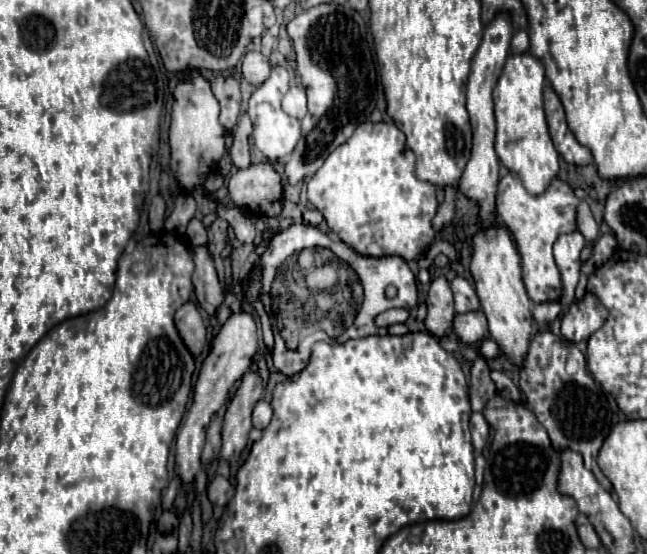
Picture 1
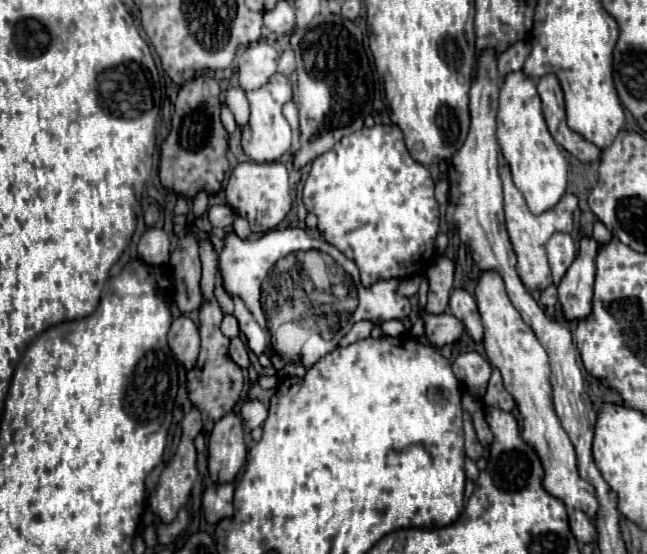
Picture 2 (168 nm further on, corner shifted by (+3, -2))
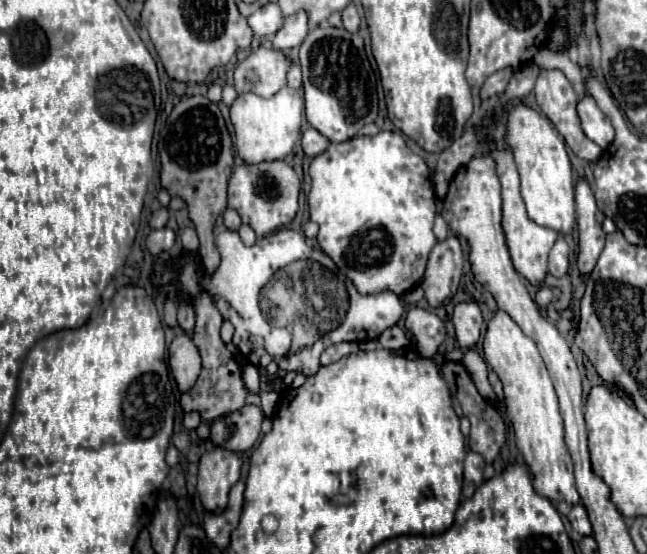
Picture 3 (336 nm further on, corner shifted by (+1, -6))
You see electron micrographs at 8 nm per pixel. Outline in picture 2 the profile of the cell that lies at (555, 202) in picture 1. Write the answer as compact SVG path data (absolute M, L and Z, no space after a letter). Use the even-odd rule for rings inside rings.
M502 165L500 167L500 179L504 183L504 213L506 213L506 227L508 227L508 235L514 247L514 253L518 257L518 275L522 279L522 283L526 285L528 291L544 291L546 287L552 285L552 273L548 267L548 259L546 259L546 241L562 231L562 233L570 233L572 231L572 213L578 207L578 199L570 193L566 193L562 197L562 201L554 207L548 209L542 215L532 215L526 207L526 201L522 197L522 193L516 189L516 185L512 183L512 175L510 175L510 167Z

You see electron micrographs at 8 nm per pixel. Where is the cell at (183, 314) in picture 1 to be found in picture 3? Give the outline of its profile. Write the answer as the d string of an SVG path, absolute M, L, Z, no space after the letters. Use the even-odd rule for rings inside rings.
M188 333L176 335L174 341L170 343L168 351L170 351L168 363L170 363L172 375L178 383L178 389L188 391L196 383L196 377L200 375L200 369L202 369L200 351Z

